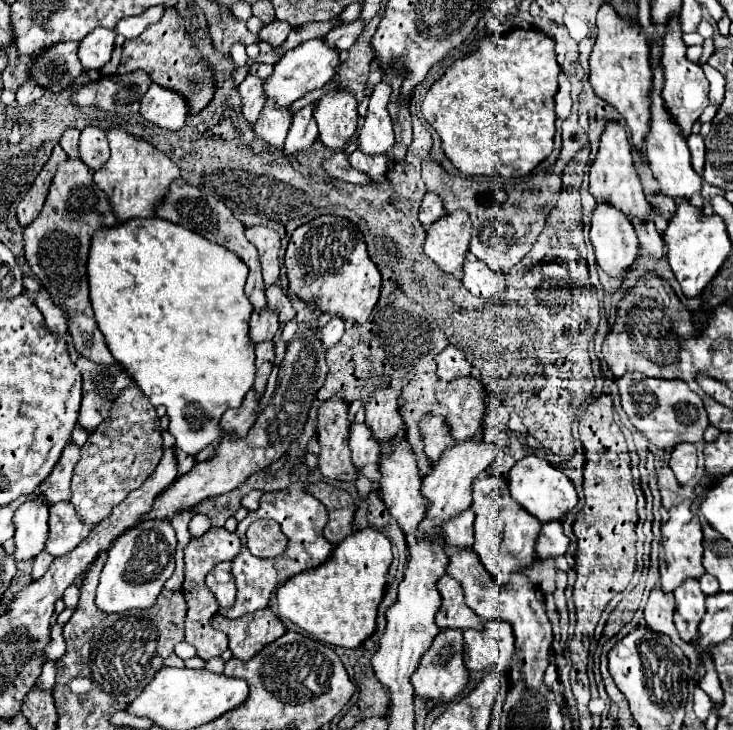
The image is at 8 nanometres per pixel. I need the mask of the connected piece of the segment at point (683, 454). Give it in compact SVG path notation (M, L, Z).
M678 444L670 458L670 468L680 484L686 484L696 472L696 448L694 444Z

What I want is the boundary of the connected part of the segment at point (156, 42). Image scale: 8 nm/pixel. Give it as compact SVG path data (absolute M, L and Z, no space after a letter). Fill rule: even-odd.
M166 8L156 24L150 24L138 38L126 40L122 48L124 52L118 74L144 70L152 78L152 82L166 88L174 88L180 94L186 94L186 100L190 102L190 112L200 110L212 98L214 92L212 74L206 66L206 60L198 54L198 50L194 50L194 44L186 36L182 18L178 16L176 8Z

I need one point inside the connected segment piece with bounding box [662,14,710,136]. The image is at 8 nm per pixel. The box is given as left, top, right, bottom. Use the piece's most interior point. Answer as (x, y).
(686, 91)

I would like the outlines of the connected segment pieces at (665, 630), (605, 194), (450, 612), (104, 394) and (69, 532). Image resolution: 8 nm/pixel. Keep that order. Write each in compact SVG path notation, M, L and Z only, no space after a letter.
M660 588L652 590L646 608L644 608L646 624L654 632L670 636L672 642L681 647L684 654L688 656L690 668L695 672L698 669L698 655L691 643L686 643L680 638L678 630L672 622L672 614L674 614L674 594L664 592Z
M610 120L604 126L598 154L590 166L590 192L594 194L596 202L610 202L616 208L620 208L624 214L628 214L628 218L638 216L640 220L646 220L650 214L650 204L644 198L640 176L632 160L632 144L620 122Z
M442 576L438 580L438 590L442 594L442 606L436 614L436 624L440 628L476 628L482 630L482 620L474 614L474 610L470 610L464 602L464 592L462 586L450 578L450 576Z
M84 356L76 360L76 368L80 370L84 380L78 426L94 432L102 422L106 422L106 418L110 418L110 410L122 390L128 386L136 386L136 382L124 370L124 366L96 364Z
M70 502L54 504L50 506L50 534L44 546L44 552L56 556L64 556L72 552L86 536L90 528L82 526L78 522L78 516L74 514L74 506Z

